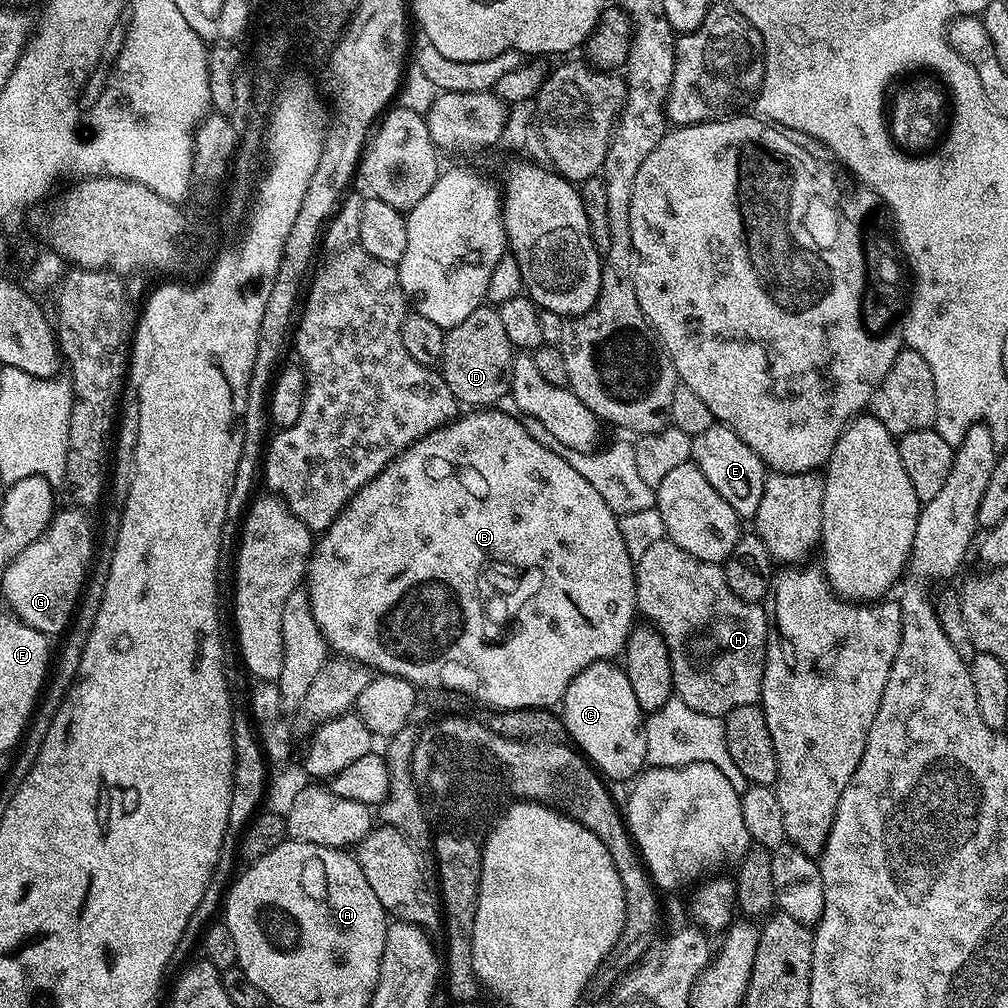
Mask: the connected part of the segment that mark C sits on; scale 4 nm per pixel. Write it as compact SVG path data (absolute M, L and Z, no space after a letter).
M599 660L586 666L586 670L570 682L562 701L563 708L564 728L571 743L609 781L631 781L645 767L645 717L638 706L638 698L634 698L634 686L630 686L630 678L619 663Z

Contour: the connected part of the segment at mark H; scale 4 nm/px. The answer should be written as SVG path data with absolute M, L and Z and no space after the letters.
M661 538L654 542L646 552L642 554L642 558L634 561L636 565L636 606L641 617L645 616L647 623L655 628L657 632L662 634L662 638L668 647L670 654L670 666L672 667L672 686L675 695L682 702L686 702L686 706L690 706L694 710L698 710L707 716L719 716L721 718L728 715L730 710L734 710L738 706L746 706L747 704L756 704L760 699L760 691L762 690L762 678L764 677L764 660L768 656L768 634L770 631L770 616L767 611L760 609L759 603L751 600L743 600L738 598L738 594L734 594L734 590L730 590L730 586L726 582L726 574L720 564L711 564L705 560L694 558L690 554L686 554L686 550L682 550L673 540Z

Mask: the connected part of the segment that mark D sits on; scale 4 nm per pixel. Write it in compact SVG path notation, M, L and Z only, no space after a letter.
M481 306L470 314L470 318L445 331L444 353L441 354L438 368L457 402L483 410L496 406L499 399L510 392L513 359L514 349L510 338L506 338L499 311L492 306Z

